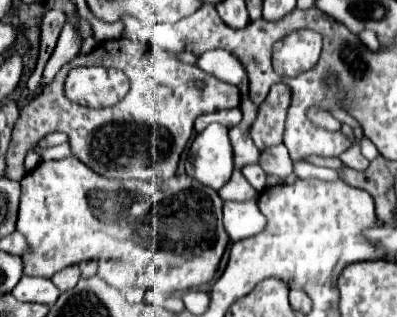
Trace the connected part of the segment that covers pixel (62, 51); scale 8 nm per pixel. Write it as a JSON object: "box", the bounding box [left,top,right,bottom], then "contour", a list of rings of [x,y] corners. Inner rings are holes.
{"box":[35,22,81,96],"contour":[[[67,22],[67,26],[63,28],[63,32],[61,32],[61,36],[59,36],[57,48],[55,48],[53,56],[49,58],[49,62],[47,62],[47,66],[45,66],[45,74],[43,74],[43,80],[41,80],[43,86],[41,86],[39,92],[35,92],[37,96],[41,96],[41,94],[45,92],[45,88],[51,84],[51,80],[57,76],[57,70],[59,70],[63,64],[67,64],[73,56],[79,54],[79,44],[81,44],[81,36],[77,36],[77,34],[73,32],[71,22]]]}

